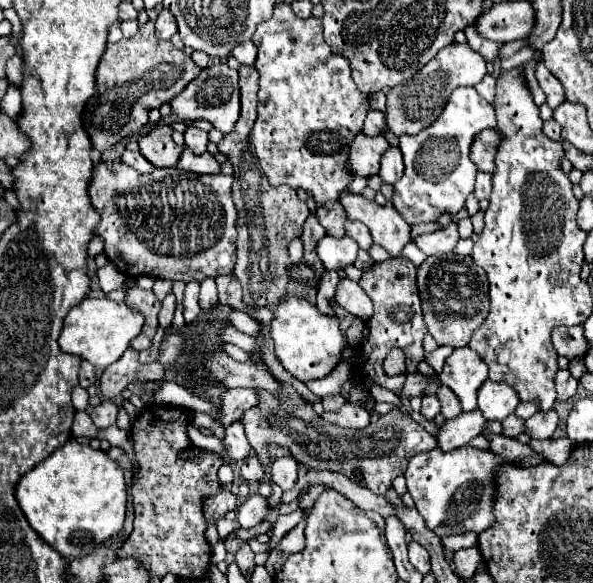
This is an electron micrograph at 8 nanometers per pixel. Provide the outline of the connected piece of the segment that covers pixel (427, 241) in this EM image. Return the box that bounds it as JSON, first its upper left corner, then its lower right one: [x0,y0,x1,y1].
[416,221,458,255]

